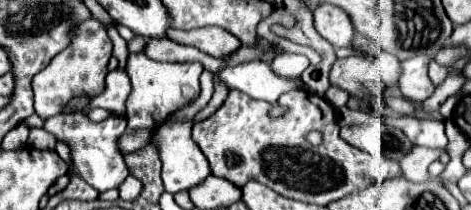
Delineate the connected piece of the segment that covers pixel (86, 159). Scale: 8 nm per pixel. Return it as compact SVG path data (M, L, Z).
M59 114L47 119L44 129L53 133L57 139L69 143L71 147L71 161L73 161L73 175L83 177L91 187L99 193L119 187L123 179L129 175L123 155L117 149L117 141L123 135L123 125L127 123L125 115L109 115L105 121L89 121L87 116L81 114Z

